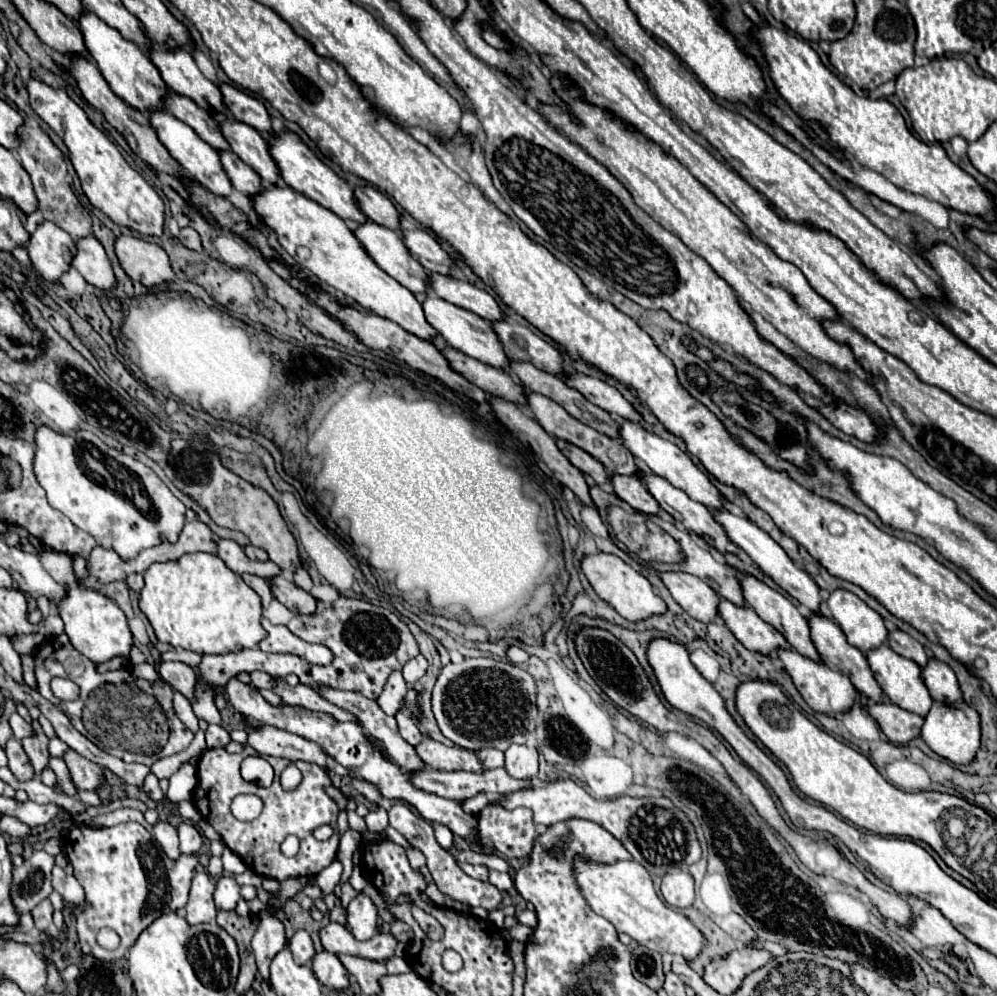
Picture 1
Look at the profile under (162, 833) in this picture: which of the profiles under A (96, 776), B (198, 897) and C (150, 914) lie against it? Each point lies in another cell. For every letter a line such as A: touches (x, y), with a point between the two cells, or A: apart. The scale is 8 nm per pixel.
A: apart
B: apart
C: touches (162, 848)

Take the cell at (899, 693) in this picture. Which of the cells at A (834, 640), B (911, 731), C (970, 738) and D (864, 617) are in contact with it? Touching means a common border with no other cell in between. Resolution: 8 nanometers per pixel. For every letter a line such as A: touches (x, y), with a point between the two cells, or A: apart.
A: touches (875, 677)
B: touches (904, 708)
C: touches (929, 709)
D: touches (876, 648)

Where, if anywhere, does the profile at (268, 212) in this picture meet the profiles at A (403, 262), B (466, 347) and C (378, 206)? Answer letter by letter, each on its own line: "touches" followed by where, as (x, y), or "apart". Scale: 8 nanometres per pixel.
A: touches (379, 266)
B: touches (429, 322)
C: apart

